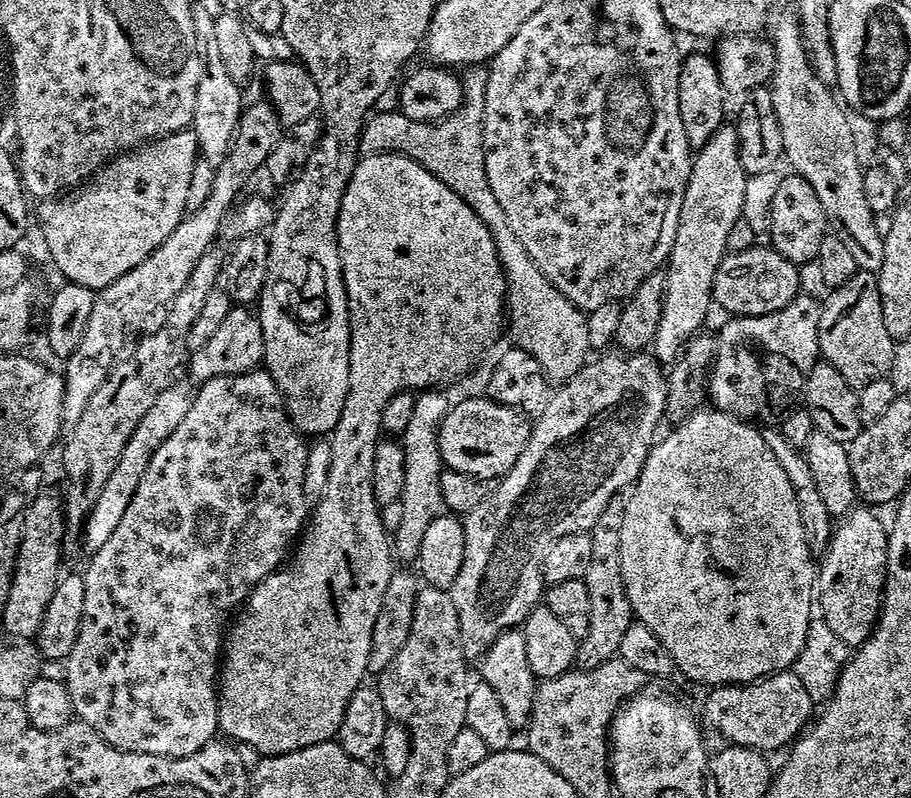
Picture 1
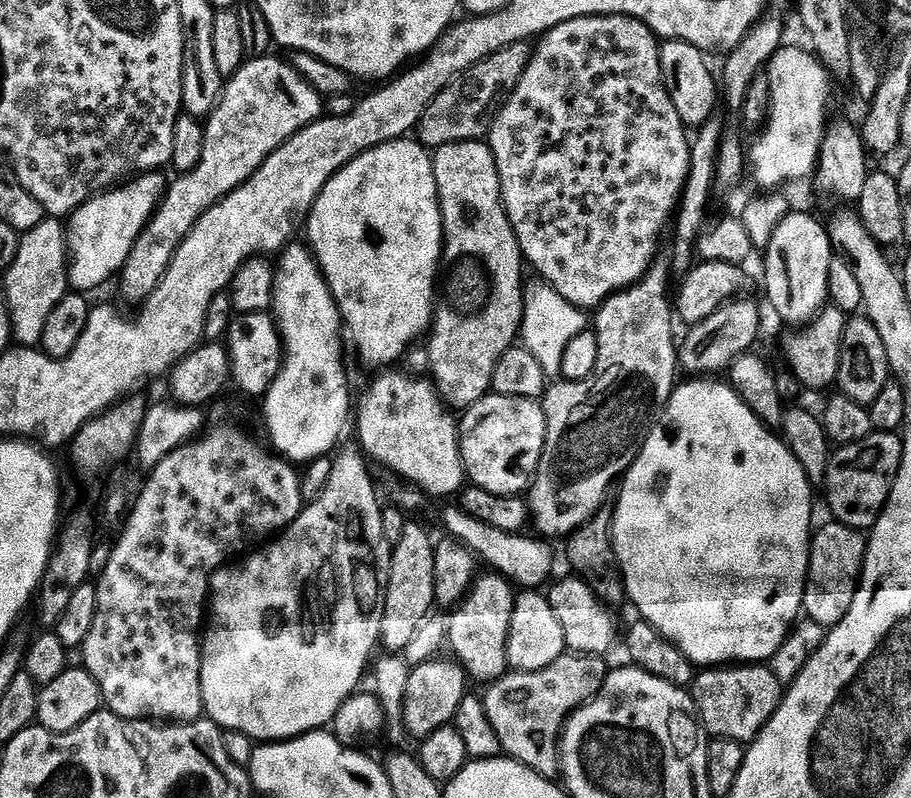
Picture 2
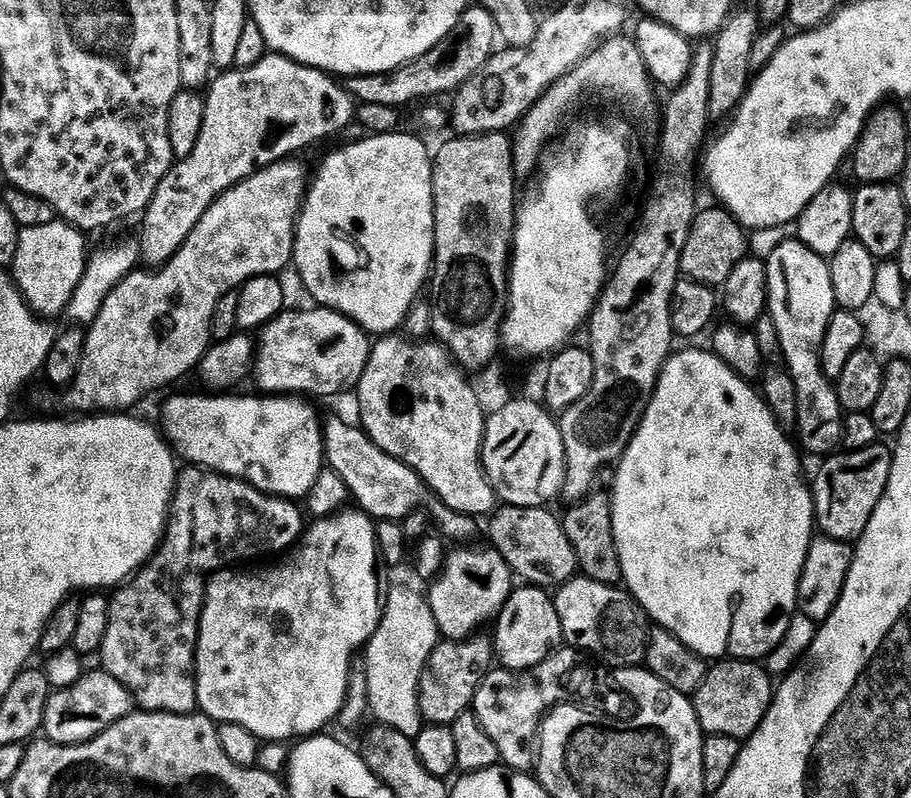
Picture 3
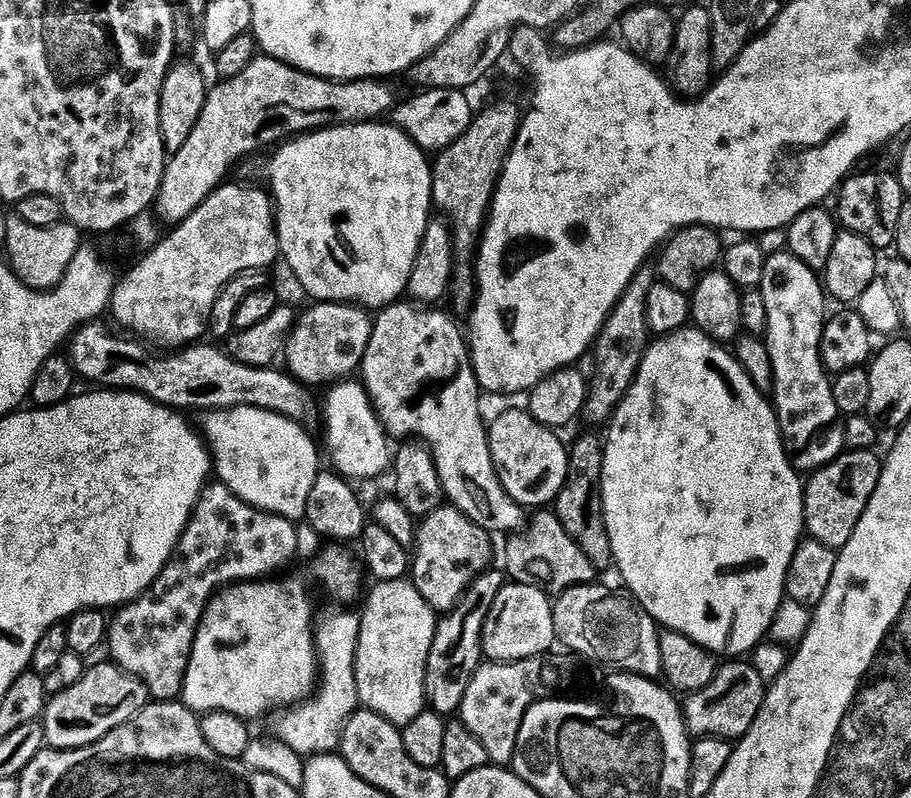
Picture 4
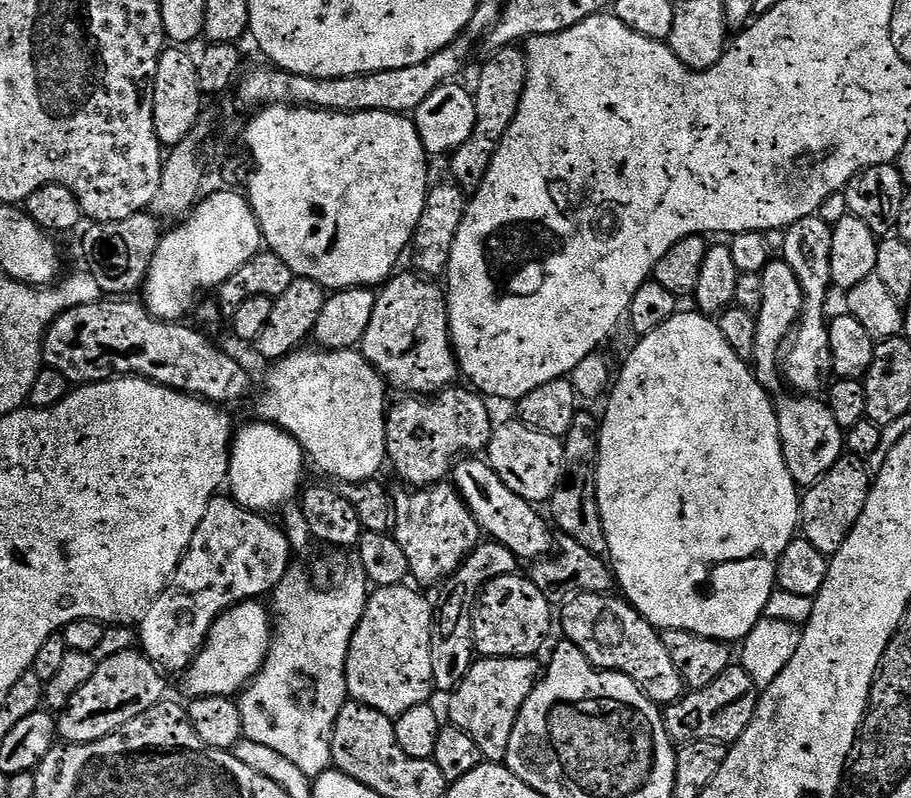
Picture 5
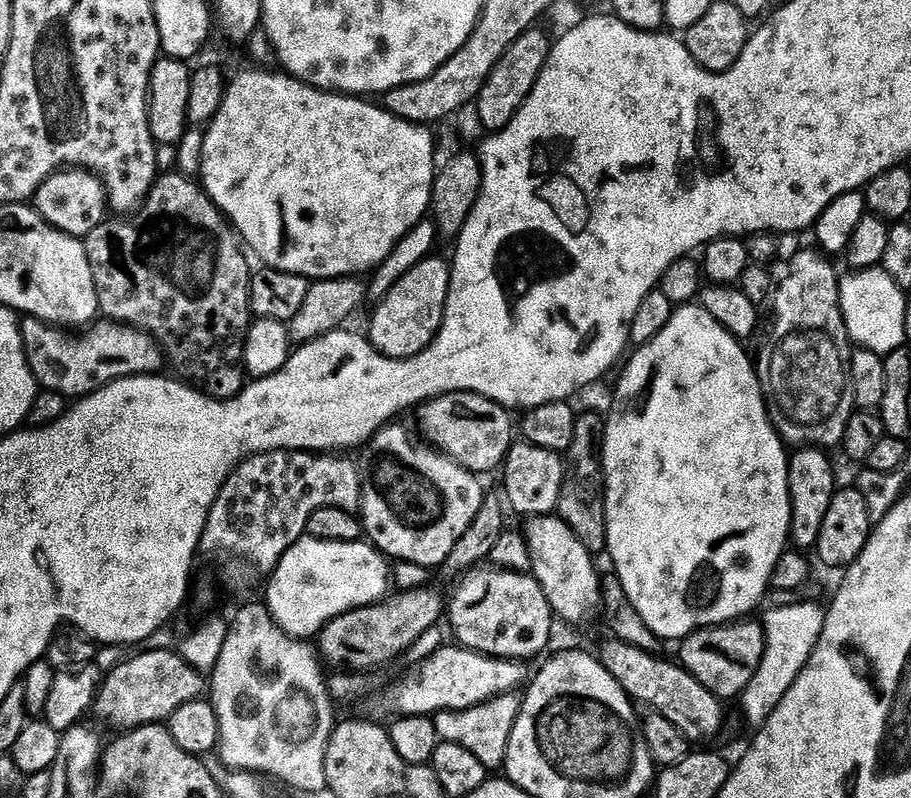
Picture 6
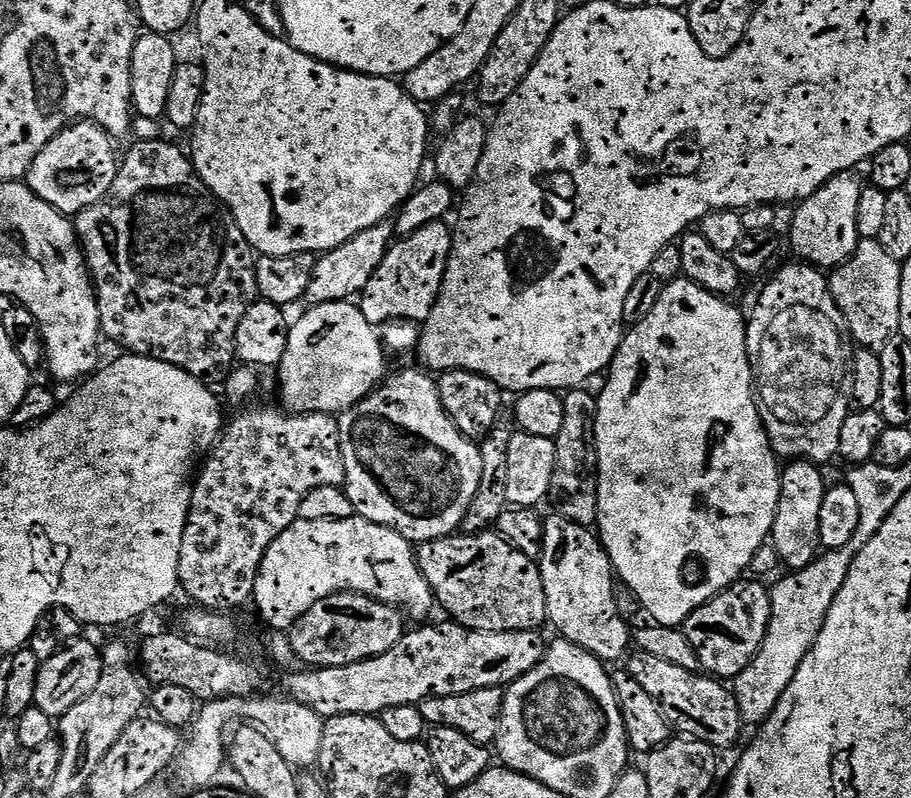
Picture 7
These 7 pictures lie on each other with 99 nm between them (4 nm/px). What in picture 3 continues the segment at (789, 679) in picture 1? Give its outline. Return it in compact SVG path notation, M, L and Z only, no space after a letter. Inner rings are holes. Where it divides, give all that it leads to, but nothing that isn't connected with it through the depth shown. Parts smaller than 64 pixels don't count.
M731 658L713 663L694 697L700 728L710 736L729 736L743 742L756 733L766 718L773 695L773 677L759 663Z

